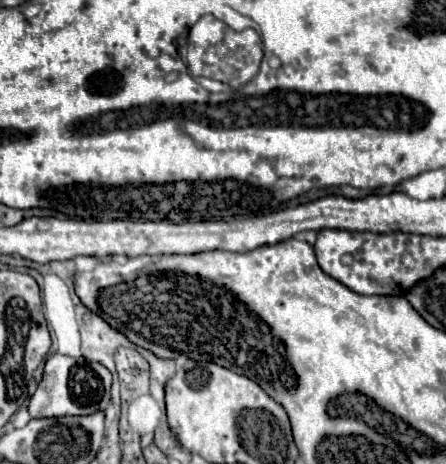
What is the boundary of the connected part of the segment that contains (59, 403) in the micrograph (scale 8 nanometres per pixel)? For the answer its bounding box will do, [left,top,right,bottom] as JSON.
[28,354,112,418]

